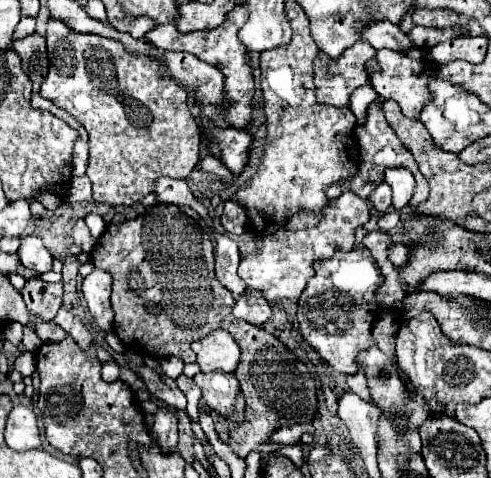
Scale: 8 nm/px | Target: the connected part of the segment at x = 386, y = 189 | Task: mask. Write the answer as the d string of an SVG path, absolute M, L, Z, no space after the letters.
M380 182L378 188L370 194L370 200L372 200L372 206L378 210L378 212L386 212L392 208L392 190L386 182Z

